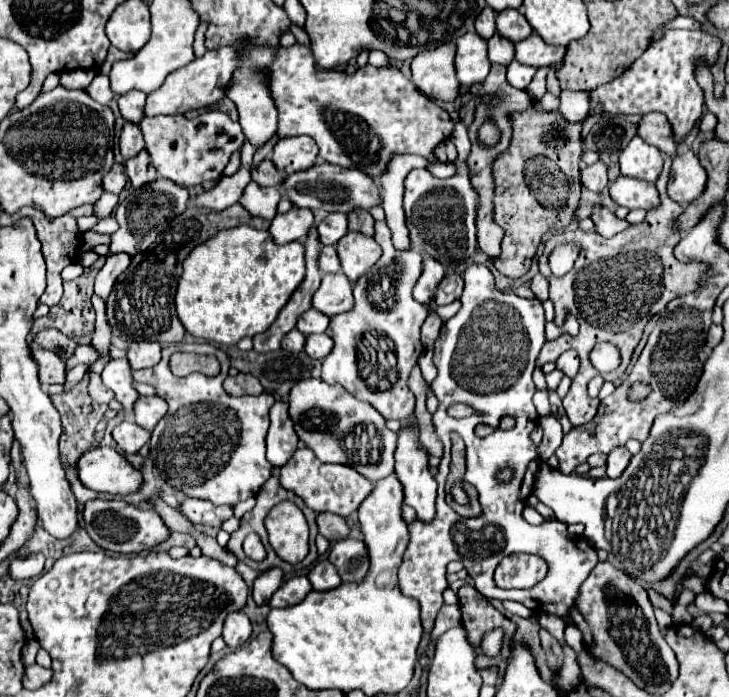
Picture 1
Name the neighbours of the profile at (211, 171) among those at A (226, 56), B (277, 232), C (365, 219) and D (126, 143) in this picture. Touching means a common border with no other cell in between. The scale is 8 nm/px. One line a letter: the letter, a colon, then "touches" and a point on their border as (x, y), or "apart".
A: touches (164, 114)
B: apart
C: apart
D: touches (142, 135)

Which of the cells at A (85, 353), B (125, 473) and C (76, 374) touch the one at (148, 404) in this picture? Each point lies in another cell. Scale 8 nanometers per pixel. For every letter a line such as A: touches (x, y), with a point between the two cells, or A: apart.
A: apart
B: apart
C: apart

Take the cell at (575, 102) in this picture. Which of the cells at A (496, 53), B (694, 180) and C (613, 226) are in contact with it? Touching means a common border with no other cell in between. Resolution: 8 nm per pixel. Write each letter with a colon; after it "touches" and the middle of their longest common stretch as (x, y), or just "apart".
A: apart
B: apart
C: apart

